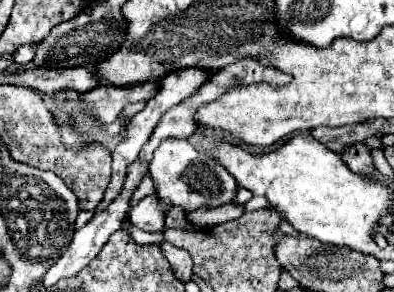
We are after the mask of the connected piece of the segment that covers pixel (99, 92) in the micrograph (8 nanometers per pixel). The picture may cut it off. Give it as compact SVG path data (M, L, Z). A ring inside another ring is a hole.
M143 82L143 84L129 84L129 86L113 86L113 84L101 84L93 88L91 92L83 94L81 104L87 112L95 114L103 124L111 124L117 120L119 112L139 100L151 100L159 92L157 82Z

